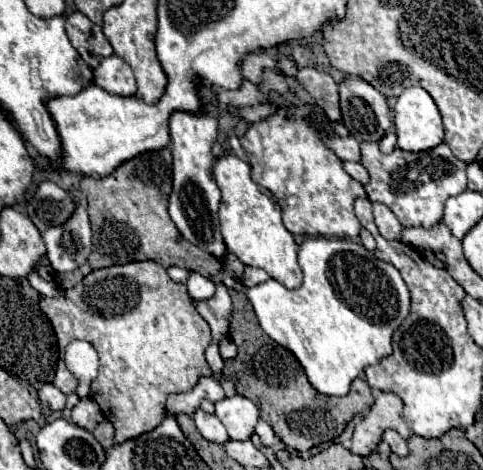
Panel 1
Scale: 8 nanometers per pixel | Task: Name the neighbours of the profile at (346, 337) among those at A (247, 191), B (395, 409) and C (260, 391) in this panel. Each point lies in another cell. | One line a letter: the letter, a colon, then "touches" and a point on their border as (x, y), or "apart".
A: touches (300, 269)
B: apart
C: touches (296, 356)

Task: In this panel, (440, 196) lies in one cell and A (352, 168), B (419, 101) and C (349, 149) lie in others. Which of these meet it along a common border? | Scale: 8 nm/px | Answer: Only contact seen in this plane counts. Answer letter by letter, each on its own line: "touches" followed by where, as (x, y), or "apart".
A: touches (366, 171)
B: touches (419, 151)
C: touches (359, 151)

